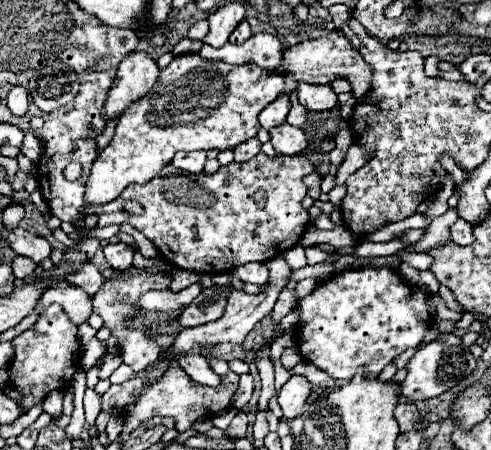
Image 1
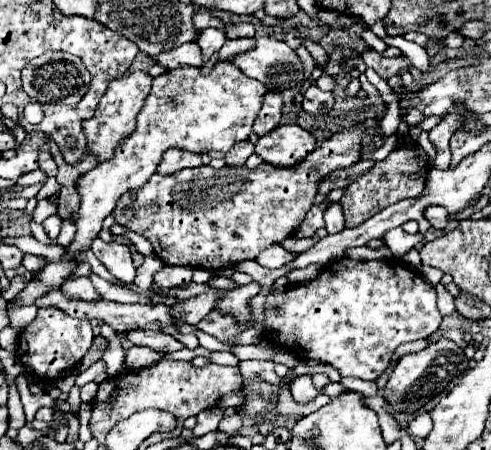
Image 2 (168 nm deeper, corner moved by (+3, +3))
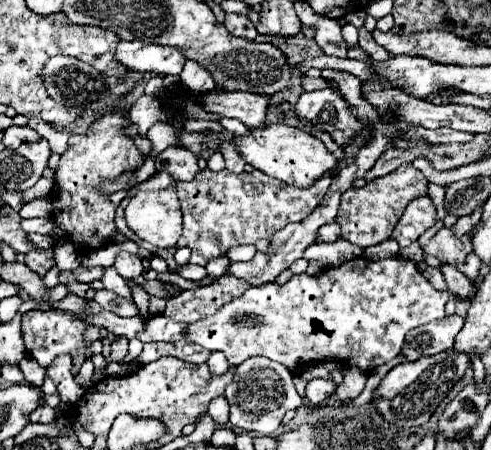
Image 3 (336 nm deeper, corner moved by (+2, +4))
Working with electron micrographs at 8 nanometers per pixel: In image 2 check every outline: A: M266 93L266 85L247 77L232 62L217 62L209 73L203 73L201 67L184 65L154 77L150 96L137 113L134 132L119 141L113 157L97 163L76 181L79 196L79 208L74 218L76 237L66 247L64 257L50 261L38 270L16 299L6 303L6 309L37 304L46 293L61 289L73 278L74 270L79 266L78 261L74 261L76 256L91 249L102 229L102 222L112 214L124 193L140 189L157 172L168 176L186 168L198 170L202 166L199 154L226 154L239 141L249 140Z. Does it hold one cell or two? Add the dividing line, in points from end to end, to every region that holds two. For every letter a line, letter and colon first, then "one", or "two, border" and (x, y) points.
A: two, border (199, 153), (181, 148), (170, 148), (161, 156), (160, 162), (156, 167), (157, 171)

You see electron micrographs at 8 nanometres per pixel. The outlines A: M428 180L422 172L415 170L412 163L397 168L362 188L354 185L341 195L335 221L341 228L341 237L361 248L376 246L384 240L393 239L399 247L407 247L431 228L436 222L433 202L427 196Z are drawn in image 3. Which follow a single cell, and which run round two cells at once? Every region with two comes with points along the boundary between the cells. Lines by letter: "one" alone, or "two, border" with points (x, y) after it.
A: two, border (425, 195), (415, 197), (404, 208), (394, 225), (390, 238)

